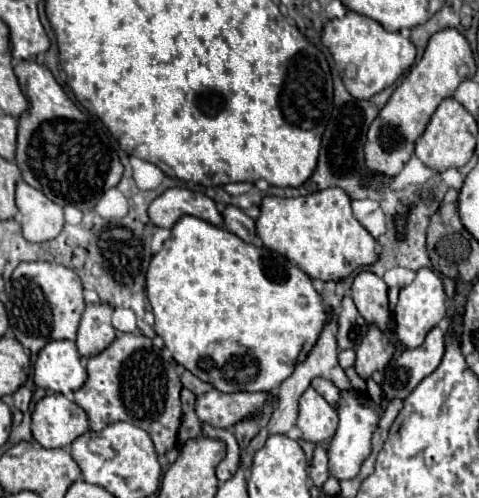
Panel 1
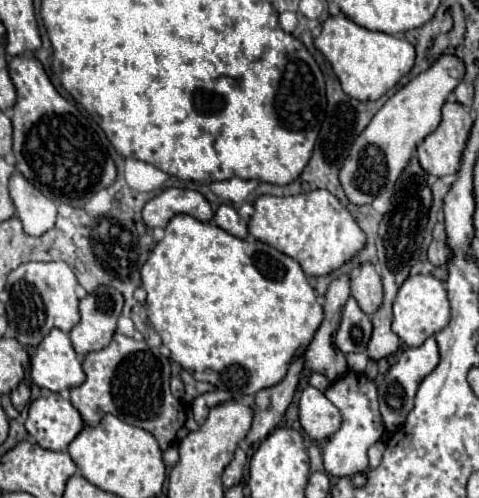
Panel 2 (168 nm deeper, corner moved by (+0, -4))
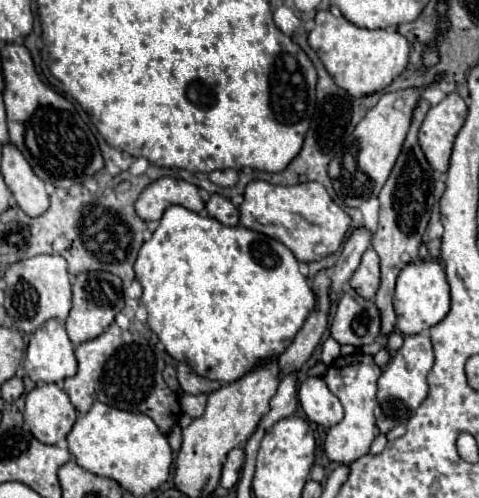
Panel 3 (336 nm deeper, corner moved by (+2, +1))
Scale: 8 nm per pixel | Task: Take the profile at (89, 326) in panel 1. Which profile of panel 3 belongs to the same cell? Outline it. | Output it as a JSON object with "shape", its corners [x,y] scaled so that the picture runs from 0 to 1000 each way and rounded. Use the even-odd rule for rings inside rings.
{"shape":[[[180,544],[163,548],[150,568],[150,620],[138,637],[138,669],[154,693],[196,681],[238,645],[242,629],[259,616],[259,588],[251,556],[225,544]]]}

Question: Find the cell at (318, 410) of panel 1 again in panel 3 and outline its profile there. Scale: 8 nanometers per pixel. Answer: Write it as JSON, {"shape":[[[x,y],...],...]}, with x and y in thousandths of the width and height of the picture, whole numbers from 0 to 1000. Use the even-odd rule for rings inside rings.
{"shape":[[[639,757],[622,777],[622,797],[639,837],[672,857],[693,857],[718,837],[710,801],[685,781],[672,757]]]}

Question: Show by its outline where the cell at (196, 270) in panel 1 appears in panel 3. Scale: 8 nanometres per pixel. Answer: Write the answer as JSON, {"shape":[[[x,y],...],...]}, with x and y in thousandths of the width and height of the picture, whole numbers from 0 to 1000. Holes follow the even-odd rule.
{"shape":[[[376,412],[351,416],[342,424],[338,440],[334,440],[330,460],[317,468],[317,480],[296,488],[296,496],[288,504],[288,520],[280,528],[280,546],[282,558],[301,576],[301,592],[296,592],[292,604],[296,604],[301,616],[309,616],[305,620],[309,624],[309,653],[330,673],[330,681],[342,689],[347,705],[367,725],[388,725],[397,733],[397,741],[405,741],[405,749],[413,749],[418,757],[451,761],[463,773],[501,761],[522,741],[539,737],[543,729],[555,729],[568,713],[585,713],[605,693],[605,685],[614,681],[622,661],[635,653],[647,620],[656,620],[656,588],[643,576],[639,556],[622,544],[618,516],[610,512],[610,504],[593,488],[585,488],[585,484],[576,484],[576,480],[568,480],[568,476],[559,476],[551,468],[534,468],[534,464],[509,456],[509,452],[472,456],[472,452],[463,452],[459,444],[451,444],[443,436],[422,436],[422,432],[413,432],[413,428],[405,428],[405,424],[388,420],[388,416],[376,416]]]}

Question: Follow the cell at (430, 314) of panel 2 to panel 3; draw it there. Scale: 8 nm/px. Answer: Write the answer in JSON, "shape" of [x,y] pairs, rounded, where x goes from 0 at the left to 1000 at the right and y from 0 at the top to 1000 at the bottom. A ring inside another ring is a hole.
{"shape":[[[902,520],[877,528],[852,528],[827,560],[823,620],[827,620],[827,657],[839,673],[881,669],[902,653],[910,653],[914,645],[923,645],[939,624],[939,576],[931,564],[927,532]]]}

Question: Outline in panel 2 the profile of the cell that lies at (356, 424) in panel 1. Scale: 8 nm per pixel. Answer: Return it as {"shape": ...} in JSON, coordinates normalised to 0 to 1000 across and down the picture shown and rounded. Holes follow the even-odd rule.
{"shape":[[[731,743],[681,783],[681,799],[710,823],[714,855],[685,884],[685,892],[672,904],[676,944],[701,960],[735,956],[743,948],[764,944],[768,940],[768,900],[785,884],[793,884],[793,876],[802,871],[802,851],[797,851],[797,835],[793,835],[793,819],[789,819],[785,771],[772,767],[760,751]]]}

